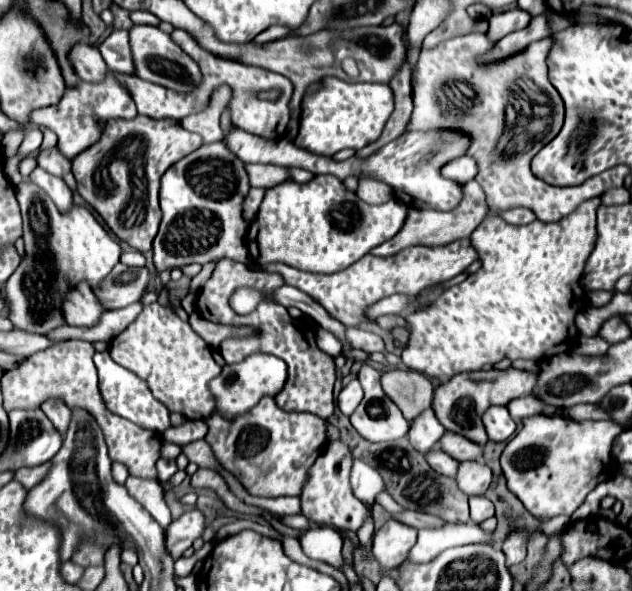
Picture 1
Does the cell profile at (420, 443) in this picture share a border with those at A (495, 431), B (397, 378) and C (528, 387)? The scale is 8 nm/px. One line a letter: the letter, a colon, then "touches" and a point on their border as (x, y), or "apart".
A: apart
B: touches (421, 413)
C: touches (438, 419)

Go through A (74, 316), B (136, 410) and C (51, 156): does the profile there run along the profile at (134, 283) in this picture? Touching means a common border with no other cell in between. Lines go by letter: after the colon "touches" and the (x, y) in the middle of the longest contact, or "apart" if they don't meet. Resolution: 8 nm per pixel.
A: touches (99, 299)
B: apart
C: apart

